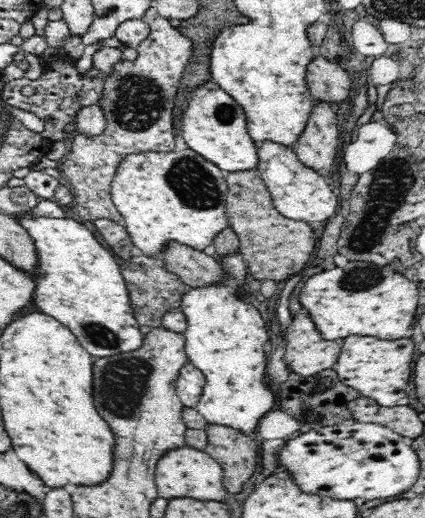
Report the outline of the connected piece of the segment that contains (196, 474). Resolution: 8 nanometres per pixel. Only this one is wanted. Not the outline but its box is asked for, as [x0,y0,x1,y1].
[154,444,226,502]

